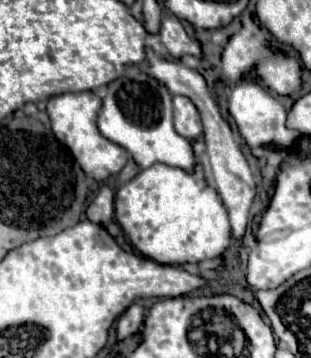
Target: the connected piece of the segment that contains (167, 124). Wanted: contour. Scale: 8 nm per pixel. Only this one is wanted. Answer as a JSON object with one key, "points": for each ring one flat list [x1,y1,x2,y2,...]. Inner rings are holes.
{"points":[[136,67,126,69,126,75,108,85,98,115,98,129,106,139,126,149,140,169,148,169,154,163,166,163,186,169,186,173,194,173,194,165,198,165,192,143,174,131,172,95,162,83,144,75]]}

